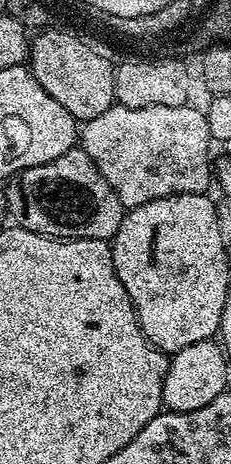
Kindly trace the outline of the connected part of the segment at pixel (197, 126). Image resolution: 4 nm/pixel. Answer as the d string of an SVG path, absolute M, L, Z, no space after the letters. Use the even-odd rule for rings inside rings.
M114 103L107 111L103 111L103 115L95 115L95 119L80 126L80 148L93 160L103 179L111 183L115 195L119 195L119 203L126 210L171 195L205 193L208 190L209 181L211 185L211 138L204 112L191 106L186 103L179 107L123 107Z

